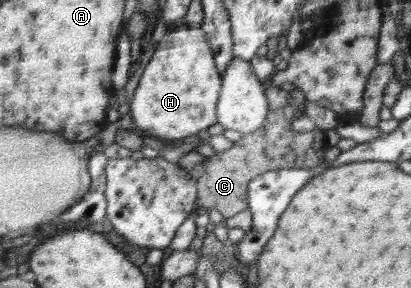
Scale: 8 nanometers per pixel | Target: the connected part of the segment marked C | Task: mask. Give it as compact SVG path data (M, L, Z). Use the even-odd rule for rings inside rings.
M269 87L268 90L268 116L263 125L252 133L244 134L238 142L233 144L226 152L216 153L214 156L203 156L197 151L191 151L181 156L178 165L183 167L197 183L199 190L199 205L202 210L217 210L224 218L229 218L245 210L248 198L248 185L252 180L266 172L279 169L307 169L316 168L319 162L323 163L325 154L325 134L323 129L316 128L309 132L295 132L291 128L291 122L295 120L295 114L305 114L305 96L303 91L294 89L287 91L281 87Z

